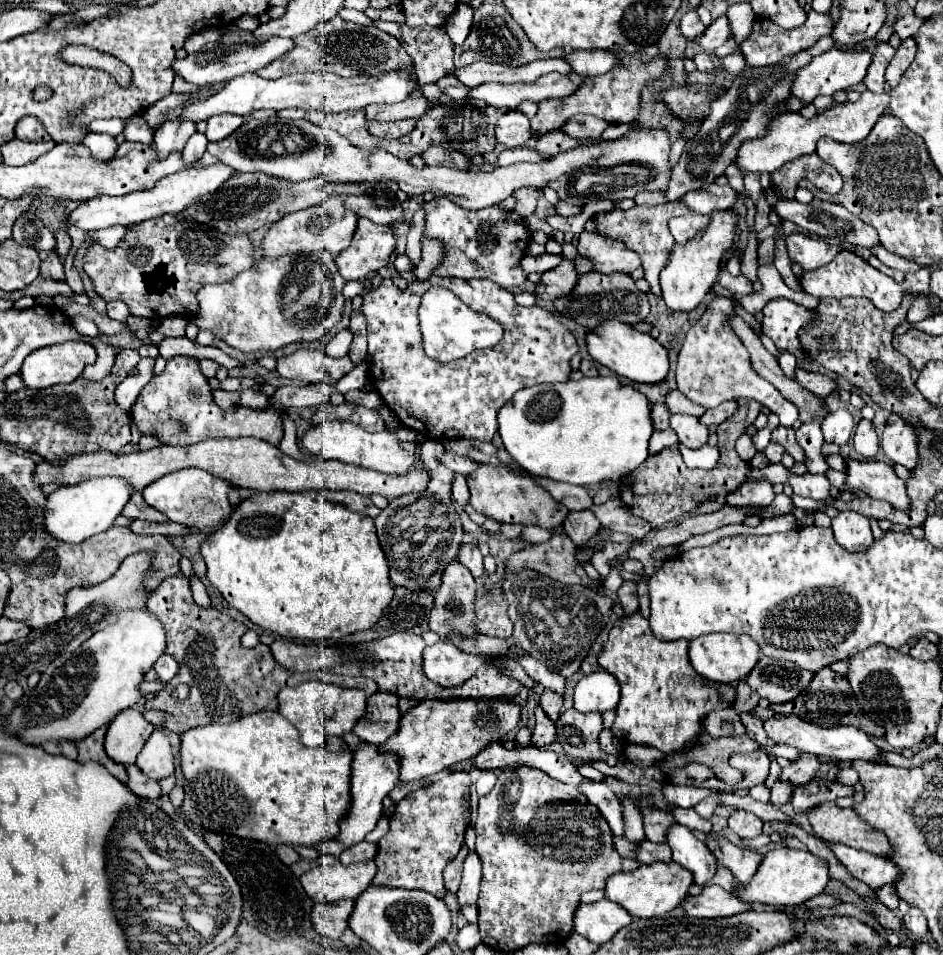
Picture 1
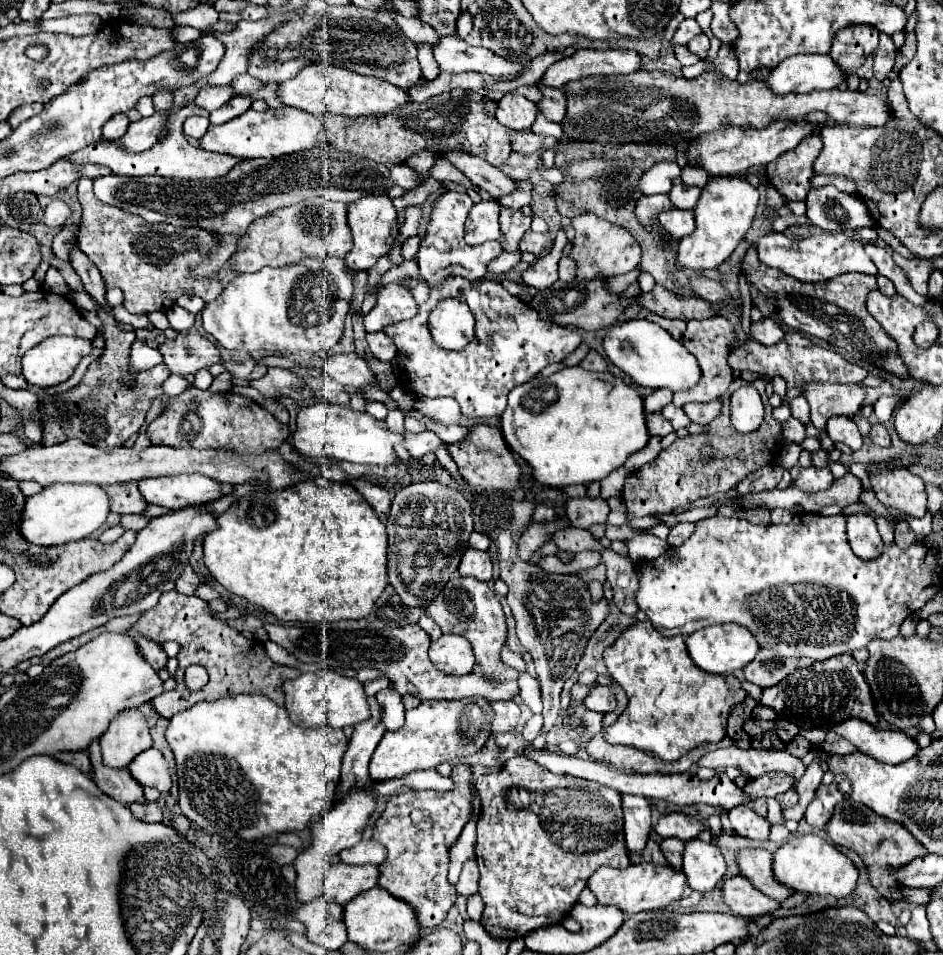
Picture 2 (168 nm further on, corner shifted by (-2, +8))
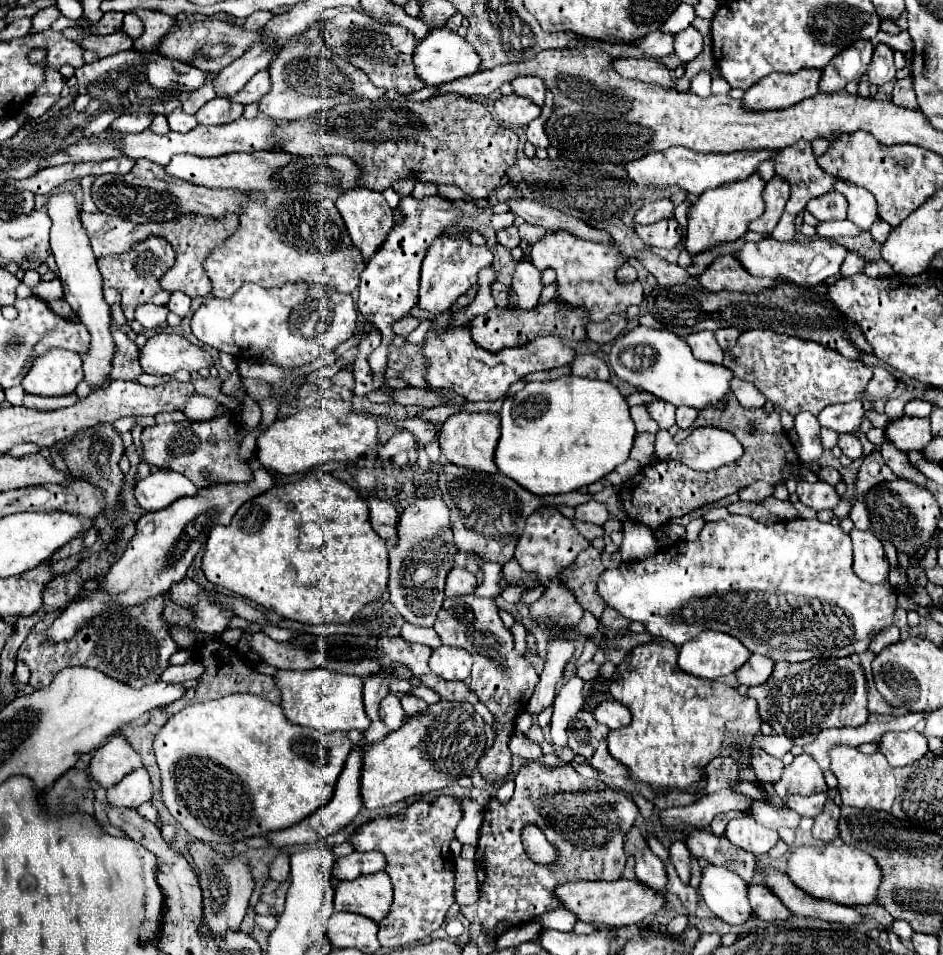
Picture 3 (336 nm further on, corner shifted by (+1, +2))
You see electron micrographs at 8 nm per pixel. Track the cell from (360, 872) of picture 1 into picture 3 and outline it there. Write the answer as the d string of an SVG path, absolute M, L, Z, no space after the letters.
M387 872L343 880L335 886L335 912L355 912L379 922L389 912L391 896L393 890Z

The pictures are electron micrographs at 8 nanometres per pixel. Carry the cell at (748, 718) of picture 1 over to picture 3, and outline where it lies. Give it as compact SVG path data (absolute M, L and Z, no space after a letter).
M753 746L753 752L751 752L751 766L757 774L757 780L759 782L765 782L765 784L771 784L779 778L779 774L783 772L783 762L769 756L767 752L763 752L759 746Z

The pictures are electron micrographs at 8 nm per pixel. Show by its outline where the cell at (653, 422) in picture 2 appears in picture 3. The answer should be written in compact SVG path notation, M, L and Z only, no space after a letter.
M651 432L637 434L633 450L631 450L631 458L641 464L649 464L653 460L653 452L655 452L655 434Z

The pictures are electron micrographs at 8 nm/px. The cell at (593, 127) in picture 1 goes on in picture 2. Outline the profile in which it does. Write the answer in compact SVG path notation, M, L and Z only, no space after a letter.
M536 86L542 92L538 110L552 122L562 122L566 116L566 96L560 88L554 86Z

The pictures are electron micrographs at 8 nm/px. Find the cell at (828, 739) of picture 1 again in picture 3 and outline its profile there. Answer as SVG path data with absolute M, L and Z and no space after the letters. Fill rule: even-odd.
M915 730L889 732L881 738L879 750L891 756L891 766L907 766L927 754L927 738ZM889 740L889 742L887 742ZM885 744L891 744L885 748Z

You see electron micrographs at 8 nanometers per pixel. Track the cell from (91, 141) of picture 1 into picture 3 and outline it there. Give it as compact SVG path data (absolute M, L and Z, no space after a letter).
M127 114L127 116L121 116L119 120L115 120L115 124L111 124L111 128L113 128L115 132L119 132L119 134L121 134L121 132L123 132L123 134L143 132L143 130L149 128L151 118L153 118L153 116L131 116L131 114Z

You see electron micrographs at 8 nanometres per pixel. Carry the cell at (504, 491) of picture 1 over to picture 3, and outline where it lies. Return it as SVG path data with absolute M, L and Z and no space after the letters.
M459 412L449 416L449 420L441 426L439 434L439 448L441 458L449 464L473 470L473 472L485 472L485 474L497 474L499 468L495 466L495 448L499 440L499 416L489 412Z

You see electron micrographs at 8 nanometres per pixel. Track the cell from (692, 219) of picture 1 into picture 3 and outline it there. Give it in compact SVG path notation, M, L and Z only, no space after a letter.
M675 218L659 220L649 226L635 226L635 232L639 234L639 238L645 240L645 244L655 248L665 248L665 250L675 248L683 236L681 224Z

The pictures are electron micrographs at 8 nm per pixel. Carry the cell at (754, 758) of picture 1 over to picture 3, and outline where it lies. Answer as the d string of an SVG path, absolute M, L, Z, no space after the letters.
M799 754L789 766L785 766L781 778L773 784L773 788L779 796L787 796L787 794L809 796L827 790L821 768L807 754Z

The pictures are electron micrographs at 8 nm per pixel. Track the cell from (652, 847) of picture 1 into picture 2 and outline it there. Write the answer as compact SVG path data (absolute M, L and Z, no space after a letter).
M664 838L660 844L666 860L676 868L682 870L682 852L684 852L684 842L678 838Z

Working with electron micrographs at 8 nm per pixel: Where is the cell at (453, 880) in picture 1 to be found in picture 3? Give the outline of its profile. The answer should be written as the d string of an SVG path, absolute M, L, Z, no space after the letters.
M459 856L455 860L455 900L461 906L469 906L469 904L475 904L477 898L479 898L479 892L477 892L475 864Z

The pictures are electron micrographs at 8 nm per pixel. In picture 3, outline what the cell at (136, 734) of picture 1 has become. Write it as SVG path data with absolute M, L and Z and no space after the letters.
M111 736L111 740L107 740L101 748L95 750L89 772L103 788L111 788L115 786L115 782L127 776L127 772L139 766L143 766L139 750L135 750L127 738Z

